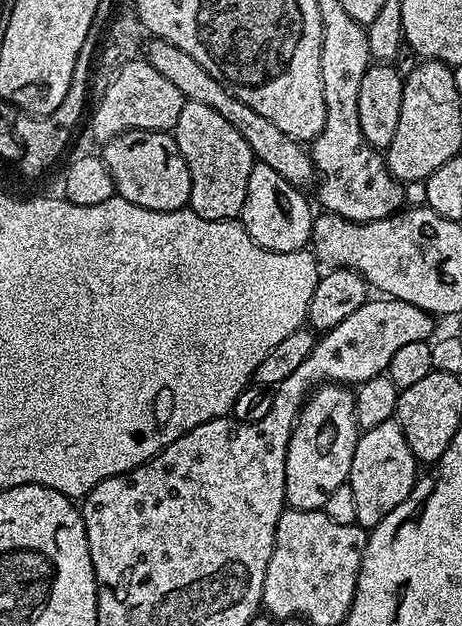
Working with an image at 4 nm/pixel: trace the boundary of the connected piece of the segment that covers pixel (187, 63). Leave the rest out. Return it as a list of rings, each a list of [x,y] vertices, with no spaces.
[[[157,39],[152,43],[154,45],[150,47],[147,54],[149,64],[155,67],[155,71],[159,71],[159,75],[163,75],[163,79],[171,79],[171,83],[179,87],[186,101],[207,103],[207,107],[219,111],[219,115],[223,115],[223,119],[227,119],[227,123],[231,123],[231,127],[235,127],[235,131],[239,131],[239,135],[247,139],[247,147],[251,147],[254,158],[260,164],[271,167],[271,171],[283,175],[287,183],[291,183],[302,191],[308,190],[309,184],[309,188],[314,184],[313,155],[302,142],[287,135],[287,131],[282,131],[280,127],[275,127],[271,119],[263,119],[259,111],[247,107],[243,99],[239,99],[231,90],[225,89],[215,79],[211,79],[211,75],[207,75],[207,71],[203,71],[203,67],[199,67],[199,63],[191,59],[191,55],[187,55],[187,51],[183,51],[179,46],[172,45],[164,39]]]

